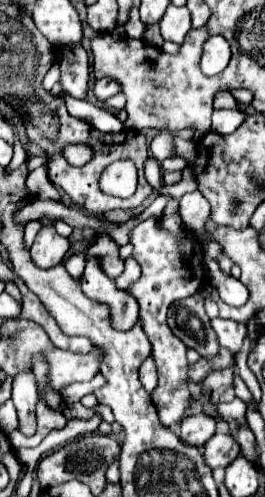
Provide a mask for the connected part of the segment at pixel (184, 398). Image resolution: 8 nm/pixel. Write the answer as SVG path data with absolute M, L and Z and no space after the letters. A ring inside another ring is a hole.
M147 218L145 222L135 226L135 230L131 232L131 244L135 246L133 258L143 268L143 274L135 284L131 284L127 288L127 292L131 292L137 298L139 308L141 308L139 316L143 320L143 330L153 344L151 354L157 364L159 384L151 392L151 400L157 408L161 424L165 428L171 428L173 424L177 424L185 418L185 412L191 406L191 392L189 392L187 380L185 380L185 376L187 376L185 344L169 330L165 314L167 314L167 306L171 302L199 292L199 288L207 282L205 268L203 268L203 248L189 230L185 230L181 240L177 242L175 236L171 236L163 228L157 228L153 218Z

